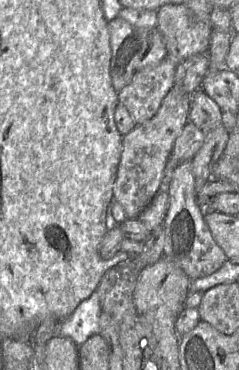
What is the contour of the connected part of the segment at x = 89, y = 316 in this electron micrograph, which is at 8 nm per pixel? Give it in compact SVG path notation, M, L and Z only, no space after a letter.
M95 290L70 316L59 322L57 335L72 339L80 347L89 337L99 334L100 312L99 296Z

